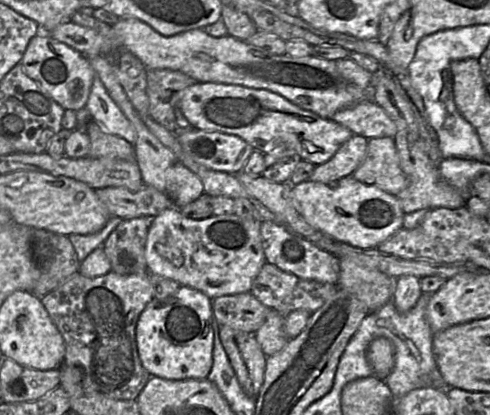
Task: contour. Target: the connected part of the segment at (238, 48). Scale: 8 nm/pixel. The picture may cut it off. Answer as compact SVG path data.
M120 18L107 34L100 34L73 21L58 25L49 34L86 57L105 56L114 49L126 48L139 58L148 70L181 71L202 83L236 84L254 89L267 89L323 118L331 119L337 111L365 98L361 88L340 75L336 68L336 60L325 60L312 55L274 55L229 34L212 37L203 29L194 29L164 36L136 18Z

